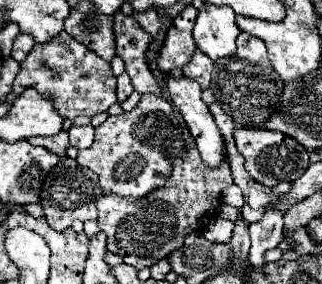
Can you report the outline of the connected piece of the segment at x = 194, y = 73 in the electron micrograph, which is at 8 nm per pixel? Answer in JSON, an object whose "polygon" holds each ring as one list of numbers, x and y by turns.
{"polygon":[[195,50,193,58,189,60,189,64,185,64,183,74,195,82,201,84,201,88,209,88,209,80,211,80,211,70,213,70,213,60,209,60,209,56,205,56,201,50]]}

